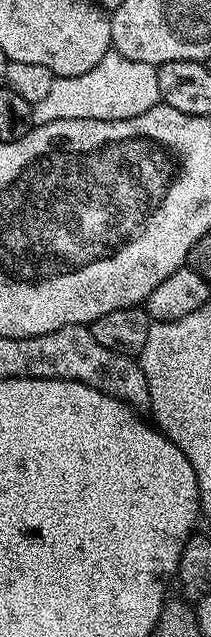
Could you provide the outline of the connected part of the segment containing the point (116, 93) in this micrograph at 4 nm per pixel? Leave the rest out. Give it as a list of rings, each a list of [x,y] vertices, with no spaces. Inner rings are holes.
[[[109,52],[82,76],[57,78],[50,84],[48,95],[32,103],[35,125],[50,124],[54,120],[130,120],[142,116],[160,102],[157,67],[130,60],[126,56]]]

